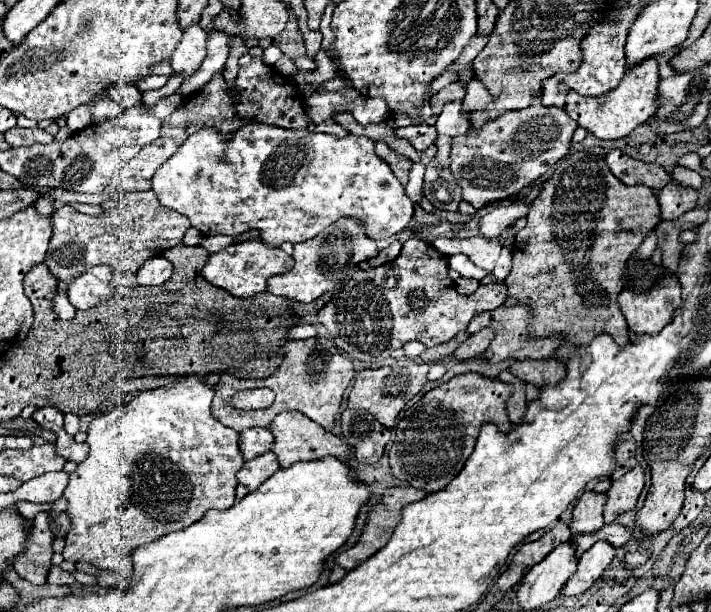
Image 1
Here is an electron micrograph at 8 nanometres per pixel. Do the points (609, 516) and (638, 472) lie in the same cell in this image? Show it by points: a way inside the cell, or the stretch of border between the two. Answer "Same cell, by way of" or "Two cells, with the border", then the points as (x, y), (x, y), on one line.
Same cell, by way of (619, 504)

